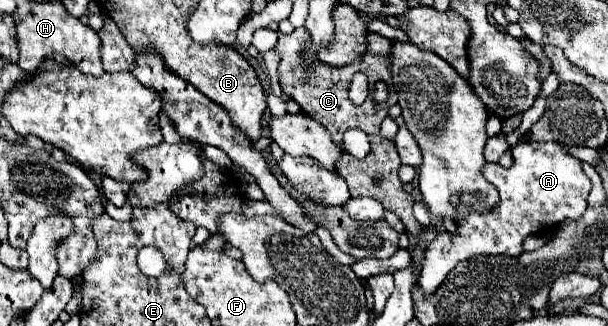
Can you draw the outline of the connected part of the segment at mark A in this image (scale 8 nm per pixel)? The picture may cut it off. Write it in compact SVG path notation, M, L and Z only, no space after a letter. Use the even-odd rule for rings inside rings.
M519 142L513 152L513 166L501 168L487 162L483 176L497 186L499 204L493 212L475 212L461 202L459 194L451 196L451 206L459 210L455 216L455 232L441 232L425 252L419 284L425 294L433 294L447 274L463 260L473 256L521 256L523 240L541 234L543 228L577 220L587 210L591 180L581 170L581 162L569 156L559 142Z

